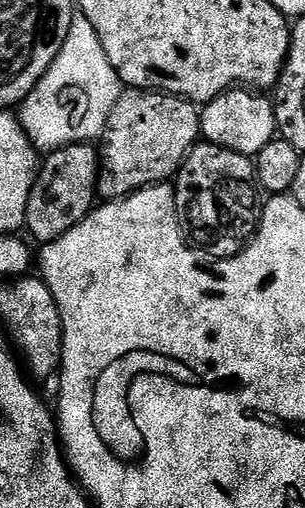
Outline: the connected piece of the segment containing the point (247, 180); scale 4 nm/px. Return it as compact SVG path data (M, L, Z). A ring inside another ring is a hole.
M201 141L193 146L174 179L176 213L193 247L212 252L223 242L237 238L247 243L260 225L261 203L256 203L258 183L253 159L247 154L230 152L221 146ZM192 237L192 238L191 238ZM193 242L193 243L192 243ZM201 246L201 247L200 247Z

